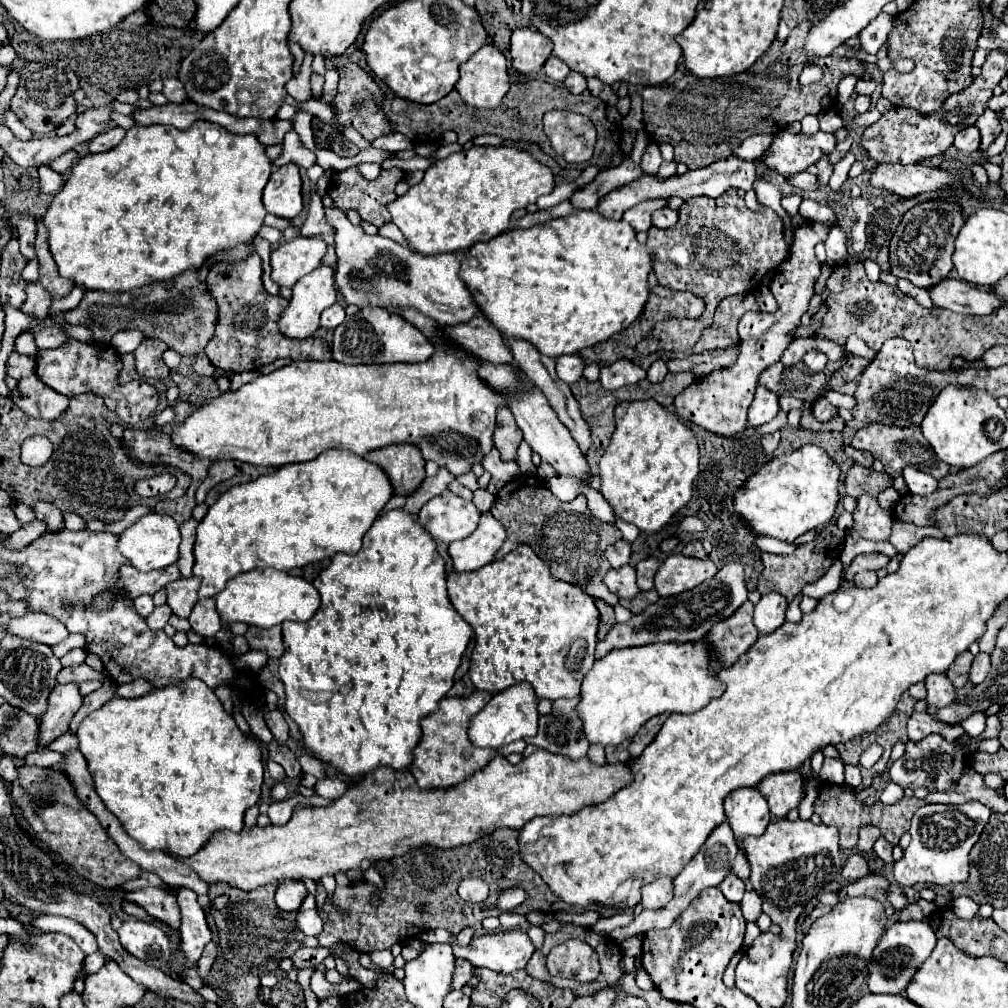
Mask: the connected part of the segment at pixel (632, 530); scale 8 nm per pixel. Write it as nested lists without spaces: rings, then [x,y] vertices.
[[[615,520],[615,526],[621,530],[621,534],[623,534],[623,540],[625,540],[625,542],[635,542],[635,540],[637,540],[637,536],[639,536],[637,526],[627,524],[627,522],[623,522],[623,520]]]

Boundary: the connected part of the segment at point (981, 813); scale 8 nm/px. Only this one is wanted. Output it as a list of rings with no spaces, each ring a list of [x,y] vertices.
[[[965,802],[961,806],[953,804],[927,804],[921,806],[911,820],[911,844],[907,846],[903,858],[895,862],[893,876],[901,888],[911,888],[915,884],[953,884],[965,882],[969,876],[969,850],[979,840],[991,810],[985,804]]]

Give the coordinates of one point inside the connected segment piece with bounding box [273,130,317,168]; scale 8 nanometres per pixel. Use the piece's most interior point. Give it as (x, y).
(293, 150)

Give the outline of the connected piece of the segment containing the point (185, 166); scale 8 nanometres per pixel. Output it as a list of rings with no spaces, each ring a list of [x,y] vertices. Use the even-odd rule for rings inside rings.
[[[197,120],[189,130],[179,130],[173,126],[163,126],[163,124],[153,124],[153,126],[135,126],[127,130],[127,136],[123,142],[103,154],[87,154],[83,156],[73,168],[71,176],[61,188],[61,192],[53,198],[49,204],[45,216],[41,222],[45,222],[47,232],[49,232],[49,250],[53,254],[53,260],[59,268],[59,276],[63,278],[73,278],[75,284],[81,284],[85,292],[91,290],[101,290],[101,292],[131,292],[137,288],[143,288],[151,282],[159,280],[173,280],[175,276],[183,274],[185,270],[191,268],[201,268],[209,256],[235,248],[237,244],[247,244],[253,240],[253,236],[259,234],[263,220],[267,216],[265,206],[263,206],[263,188],[269,180],[271,174],[271,162],[265,156],[265,148],[259,144],[255,134],[229,134],[225,128],[208,120]]]

